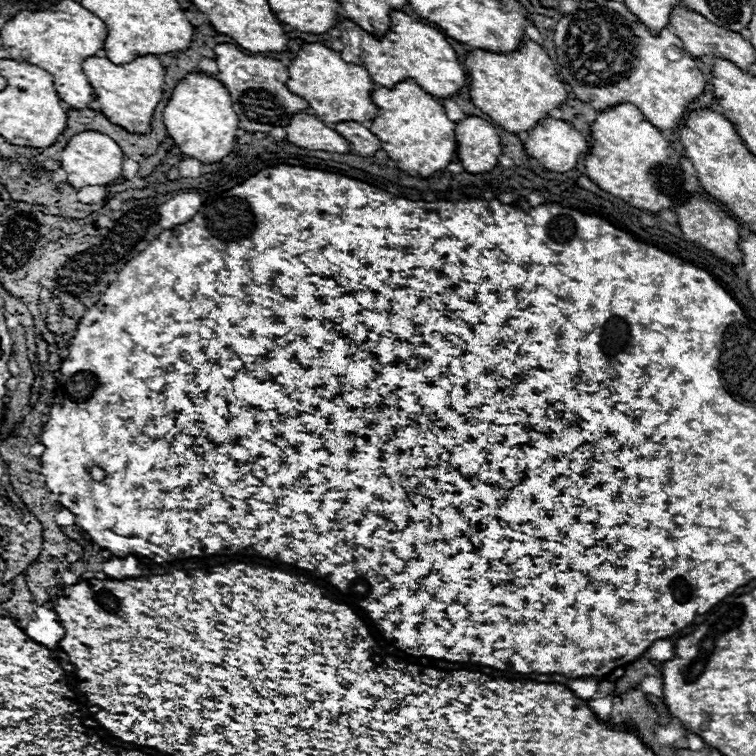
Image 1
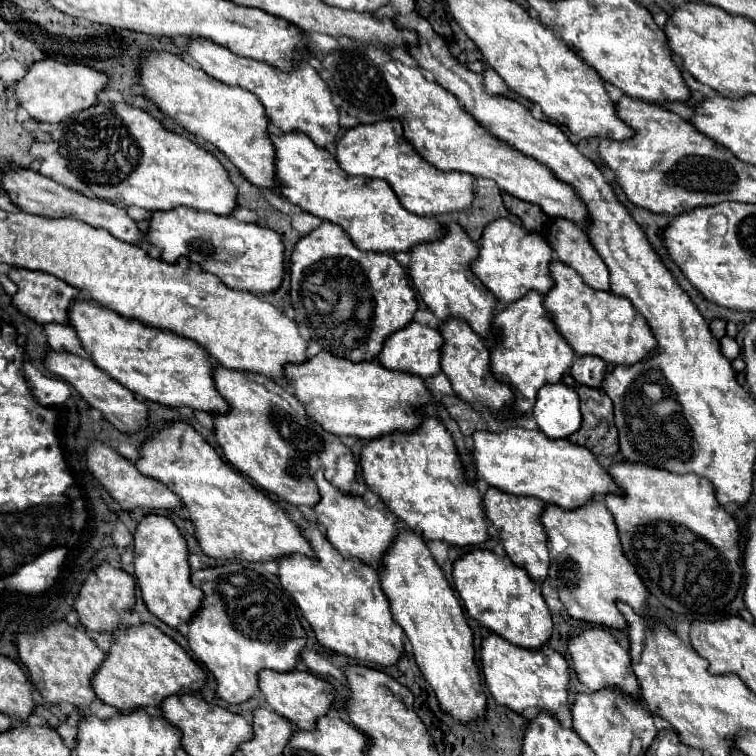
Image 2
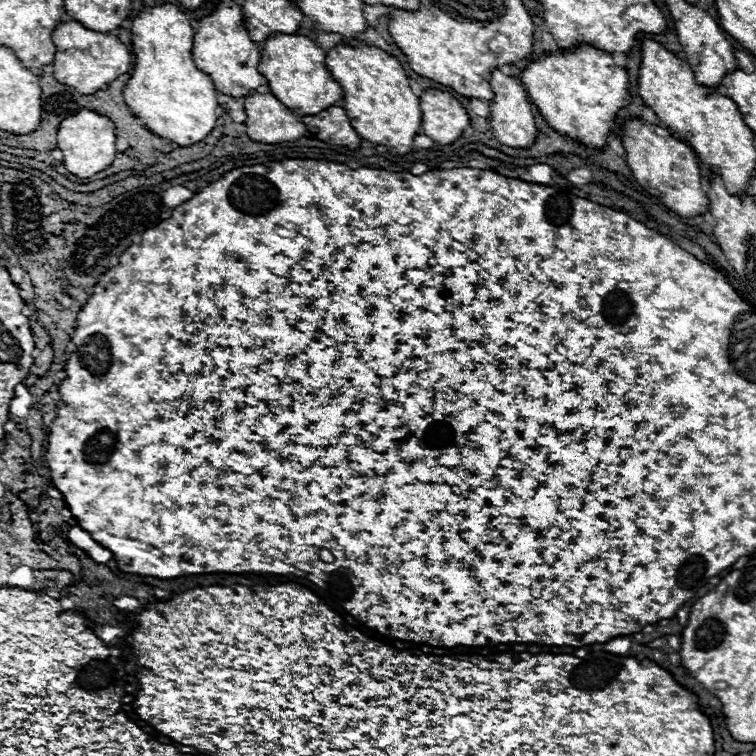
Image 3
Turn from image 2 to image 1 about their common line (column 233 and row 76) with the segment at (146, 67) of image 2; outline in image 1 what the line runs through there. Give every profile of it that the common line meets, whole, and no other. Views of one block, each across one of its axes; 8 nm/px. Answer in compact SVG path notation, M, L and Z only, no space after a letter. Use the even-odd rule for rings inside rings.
M90 56L84 60L82 68L94 88L98 110L106 118L114 120L114 124L122 124L128 132L146 132L146 128L150 128L150 120L162 98L164 86L164 66L156 56L138 56L128 64L112 64L104 56Z

